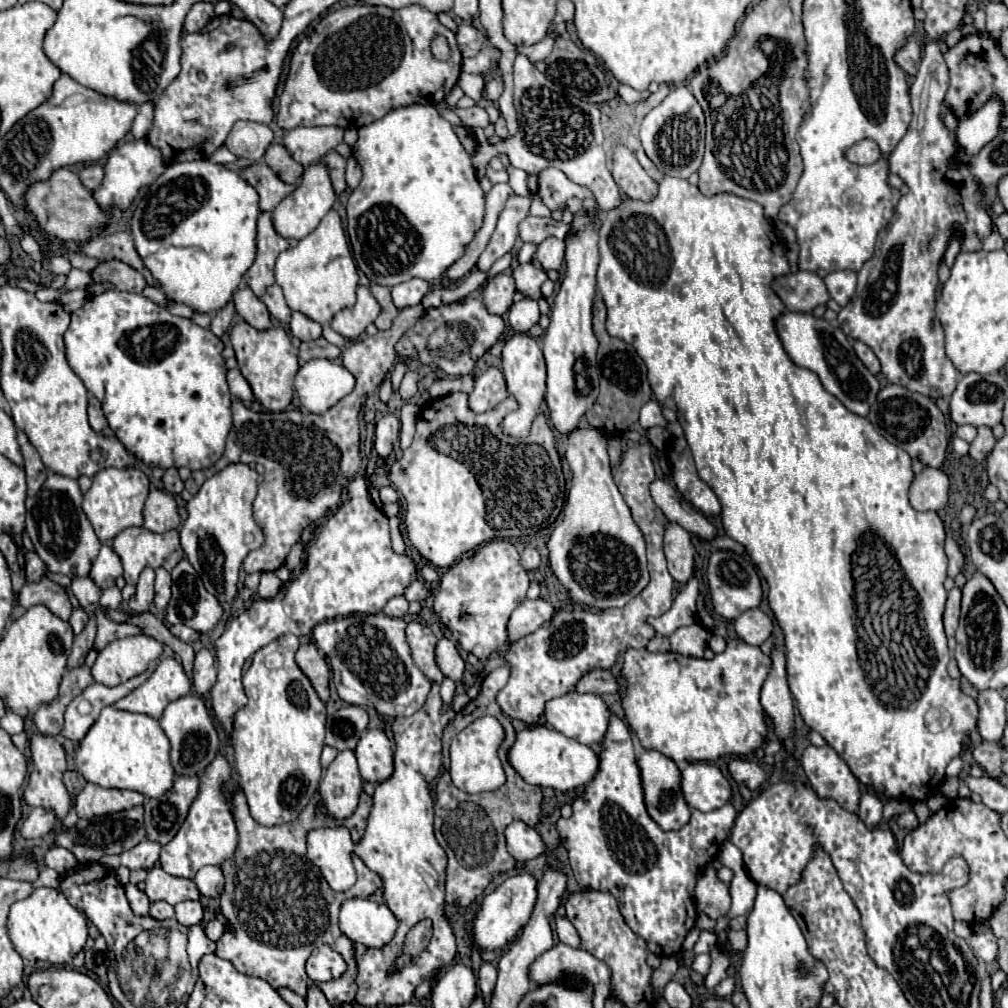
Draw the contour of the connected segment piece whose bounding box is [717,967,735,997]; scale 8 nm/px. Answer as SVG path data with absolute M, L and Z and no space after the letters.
M735 967L729 969L729 979L725 979L723 983L717 985L717 995L729 997L733 993L733 987L735 987Z

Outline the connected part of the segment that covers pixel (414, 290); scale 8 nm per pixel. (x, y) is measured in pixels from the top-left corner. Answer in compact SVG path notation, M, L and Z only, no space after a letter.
M411 279L405 283L399 283L391 289L391 297L393 303L403 309L403 307L411 307L411 305L419 305L421 299L429 293L429 283L423 279Z

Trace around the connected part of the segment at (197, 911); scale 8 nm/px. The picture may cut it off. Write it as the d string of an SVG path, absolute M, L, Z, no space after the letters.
M182 901L175 905L175 919L179 925L191 927L199 925L203 919L203 907L200 901Z

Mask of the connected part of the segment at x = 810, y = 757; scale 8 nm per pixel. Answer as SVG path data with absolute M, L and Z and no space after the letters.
M809 745L801 755L801 767L819 799L835 799L847 811L859 809L861 785L829 745Z

